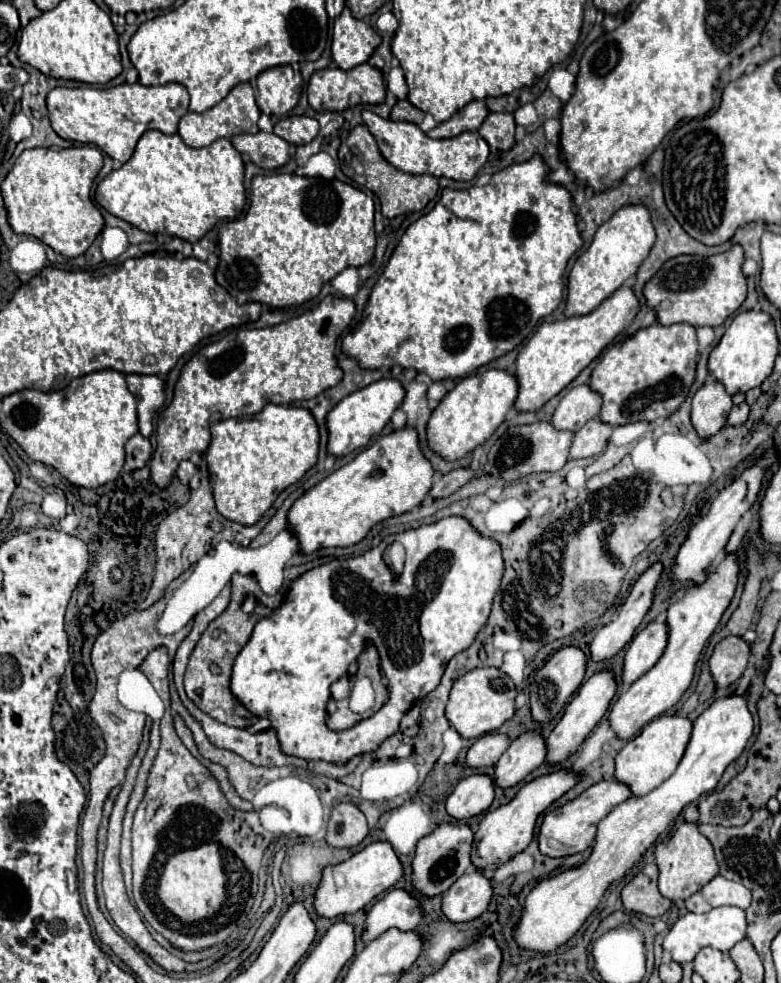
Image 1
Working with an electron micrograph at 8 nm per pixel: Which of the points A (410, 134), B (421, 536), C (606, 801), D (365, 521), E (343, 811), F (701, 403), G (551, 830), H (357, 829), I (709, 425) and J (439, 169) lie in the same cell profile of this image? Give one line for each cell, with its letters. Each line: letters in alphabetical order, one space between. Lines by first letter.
A J
B
C G
D
E H
F I

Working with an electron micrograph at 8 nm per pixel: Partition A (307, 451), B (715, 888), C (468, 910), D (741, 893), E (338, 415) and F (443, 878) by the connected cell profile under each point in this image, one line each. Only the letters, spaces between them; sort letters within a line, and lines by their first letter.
A
B D
C
E
F

